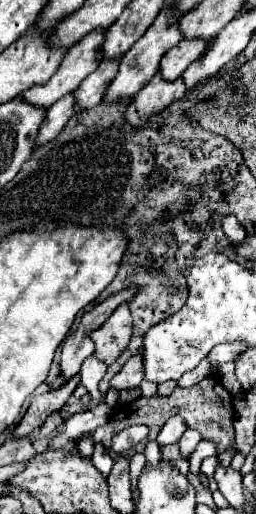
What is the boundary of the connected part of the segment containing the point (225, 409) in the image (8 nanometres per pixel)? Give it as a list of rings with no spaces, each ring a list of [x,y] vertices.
[[[215,374],[207,376],[205,380],[201,380],[199,384],[191,386],[191,388],[175,388],[171,392],[171,396],[151,396],[151,398],[137,398],[131,404],[123,404],[119,408],[119,412],[115,410],[115,414],[111,416],[111,420],[103,426],[97,428],[91,436],[95,444],[109,444],[111,436],[115,436],[119,430],[123,430],[127,424],[145,424],[149,426],[149,438],[157,438],[157,434],[161,432],[161,428],[165,426],[165,422],[173,416],[181,416],[187,424],[187,428],[193,428],[197,432],[201,432],[201,436],[205,440],[211,440],[217,444],[217,454],[223,454],[231,448],[233,440],[235,440],[235,432],[233,432],[233,414],[235,414],[235,406],[233,406],[233,396],[223,388],[223,384],[219,382],[219,378]]]

